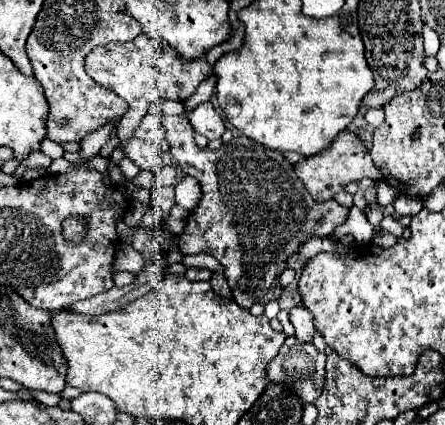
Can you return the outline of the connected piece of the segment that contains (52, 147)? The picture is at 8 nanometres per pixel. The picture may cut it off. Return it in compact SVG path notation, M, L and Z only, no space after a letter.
M49 138L43 140L43 152L45 152L47 156L51 156L51 158L63 158L63 156L65 156L63 146L57 144L57 142L53 142L53 140L49 140Z

